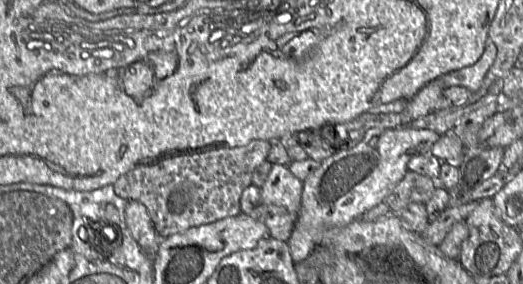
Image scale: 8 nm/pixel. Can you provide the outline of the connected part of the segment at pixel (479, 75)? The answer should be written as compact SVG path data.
M488 39L484 52L476 63L442 75L436 80L439 80L445 88L463 86L471 92L476 92L481 88L487 72L496 59L496 55L496 45Z

